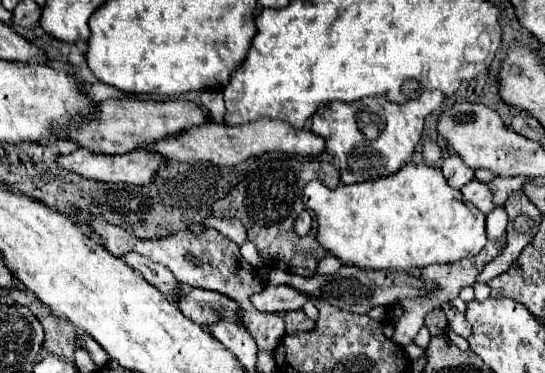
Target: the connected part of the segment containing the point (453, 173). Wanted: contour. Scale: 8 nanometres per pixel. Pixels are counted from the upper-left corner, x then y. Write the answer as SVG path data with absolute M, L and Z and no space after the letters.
M451 155L451 157L443 159L441 171L447 179L447 185L451 185L453 189L461 189L469 181L473 181L473 169L469 165L465 165L459 155Z

